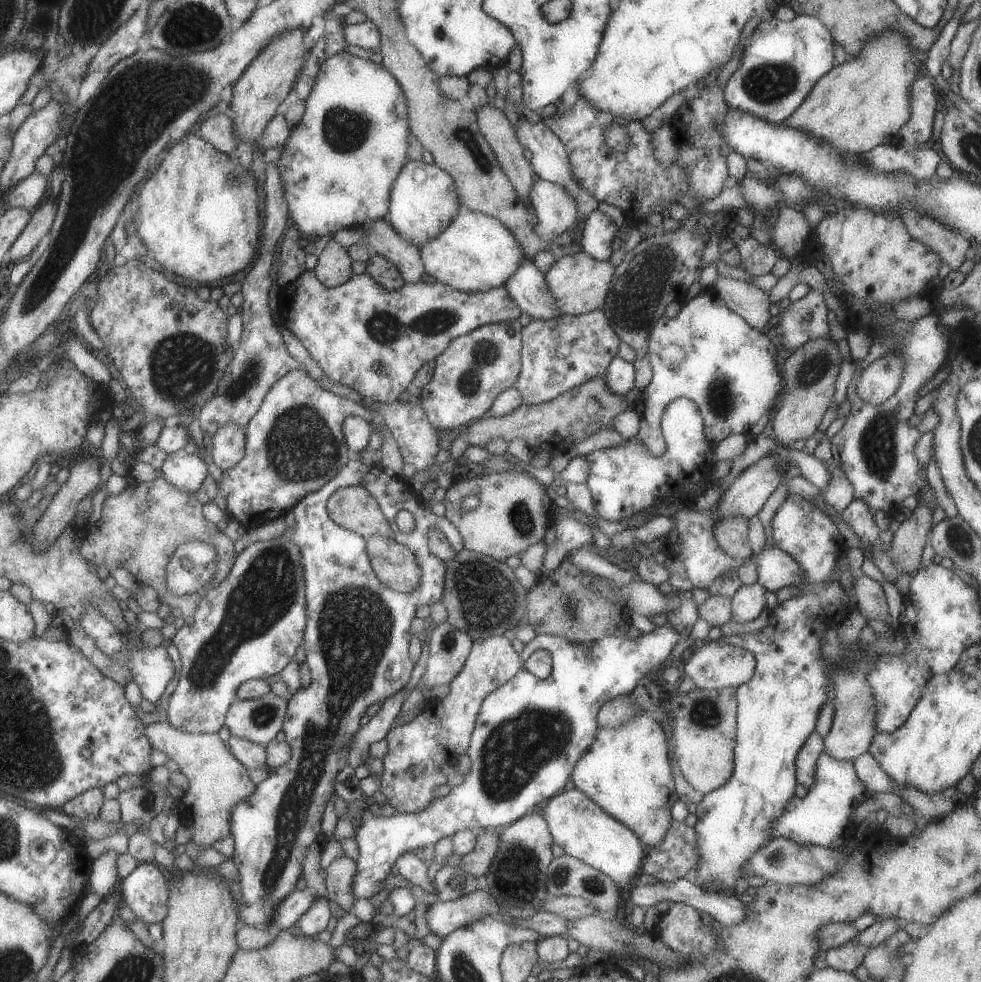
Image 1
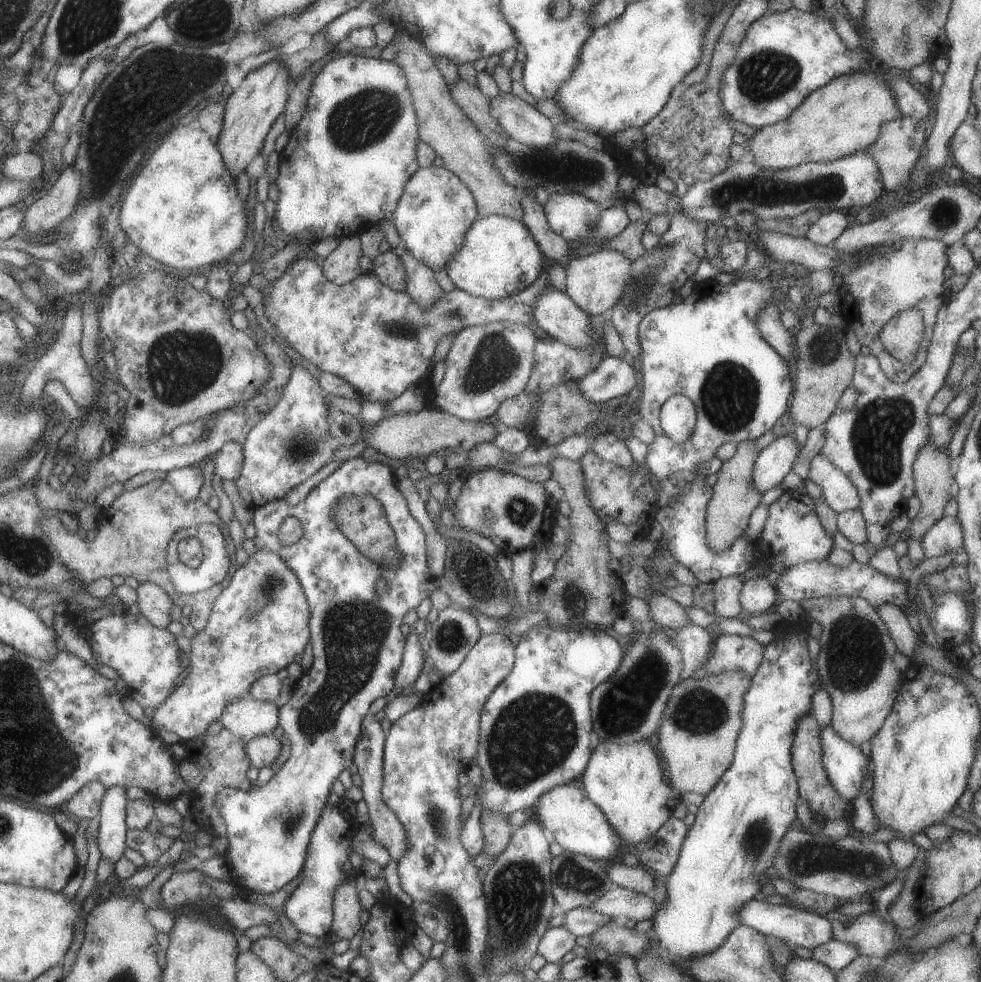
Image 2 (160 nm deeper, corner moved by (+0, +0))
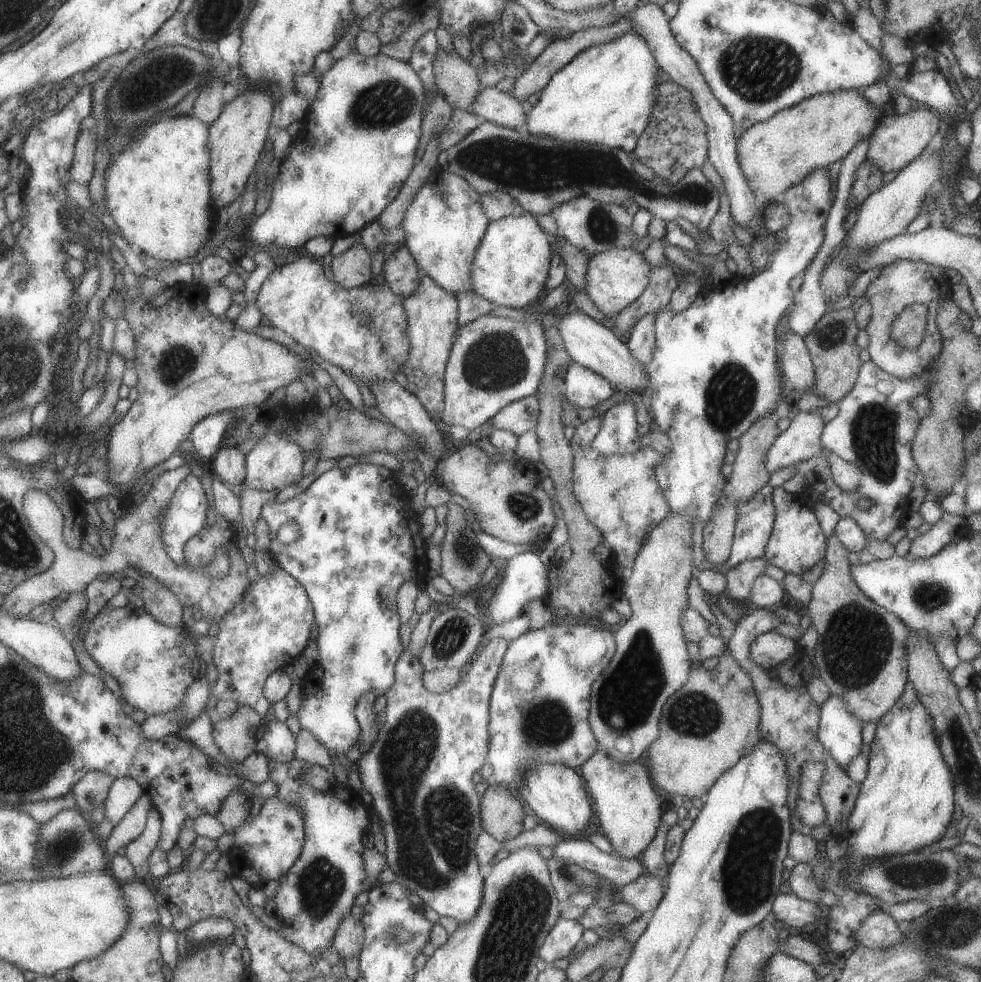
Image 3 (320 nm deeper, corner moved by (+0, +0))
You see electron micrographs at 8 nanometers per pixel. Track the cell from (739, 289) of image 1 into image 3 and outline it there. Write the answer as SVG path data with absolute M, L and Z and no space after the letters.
M777 328L777 337L780 338L776 345L776 354L782 374L789 384L803 394L809 391L815 382L814 368L803 337L793 331L781 333Z

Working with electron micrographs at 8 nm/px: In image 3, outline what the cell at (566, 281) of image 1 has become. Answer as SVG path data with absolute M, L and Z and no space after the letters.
M612 248L608 251L589 255L585 273L586 294L603 315L614 316L629 306L644 290L652 267L642 253L635 249Z

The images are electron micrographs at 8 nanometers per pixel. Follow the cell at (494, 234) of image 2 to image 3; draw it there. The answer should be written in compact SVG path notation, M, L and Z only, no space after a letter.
M529 212L489 221L472 260L471 291L494 306L518 309L540 301L552 255L550 238Z

